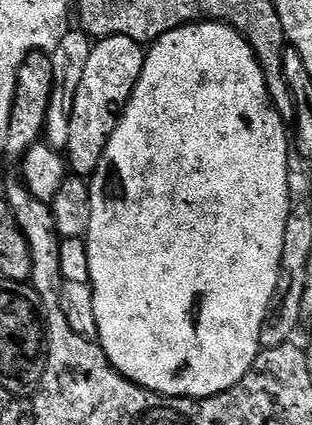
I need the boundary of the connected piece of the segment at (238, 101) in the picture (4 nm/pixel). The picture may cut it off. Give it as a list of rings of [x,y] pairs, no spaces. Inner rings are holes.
[[[192,23],[186,27],[180,27],[163,37],[159,37],[146,50],[143,73],[139,77],[139,81],[133,90],[133,95],[129,102],[126,103],[120,119],[117,121],[117,128],[109,135],[107,149],[99,161],[97,171],[88,180],[89,196],[91,197],[91,225],[84,240],[87,245],[87,261],[91,261],[89,286],[92,287],[93,296],[95,297],[97,337],[101,348],[107,353],[111,365],[123,377],[127,377],[130,381],[139,384],[141,387],[146,387],[148,391],[158,391],[161,395],[184,397],[187,399],[206,399],[231,389],[231,385],[235,385],[251,369],[257,352],[262,350],[260,345],[260,327],[269,313],[269,306],[275,293],[276,282],[279,280],[280,261],[283,257],[283,235],[286,232],[287,217],[289,216],[289,208],[291,206],[291,200],[289,200],[289,151],[291,155],[291,139],[290,136],[289,139],[285,136],[285,127],[287,127],[286,120],[282,119],[280,113],[273,108],[273,103],[269,99],[267,85],[263,77],[263,69],[251,49],[251,45],[239,32],[231,29],[225,23]]]

